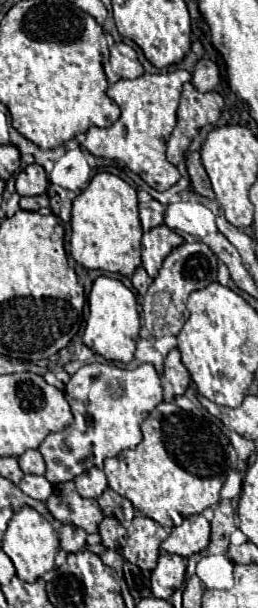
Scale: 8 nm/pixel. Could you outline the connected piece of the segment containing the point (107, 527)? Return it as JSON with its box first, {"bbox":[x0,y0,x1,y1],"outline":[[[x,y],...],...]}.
{"bbox":[99,516,127,550],"outline":[[[105,516],[105,518],[103,518],[103,522],[99,524],[99,534],[101,534],[103,544],[105,544],[107,548],[111,548],[111,550],[123,548],[125,538],[127,538],[125,526],[123,526],[117,518],[113,518],[113,516]]]}

